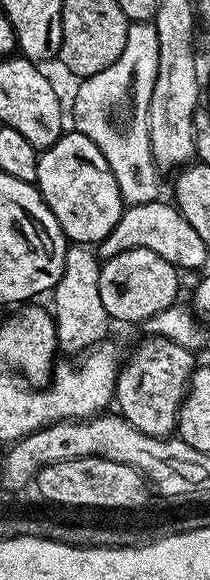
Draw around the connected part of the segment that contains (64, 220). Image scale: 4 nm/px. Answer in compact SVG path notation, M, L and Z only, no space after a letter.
M75 129L66 130L55 145L38 154L35 186L51 213L55 213L66 240L96 245L119 225L123 204L115 173L111 173L107 157L99 153L99 145Z

